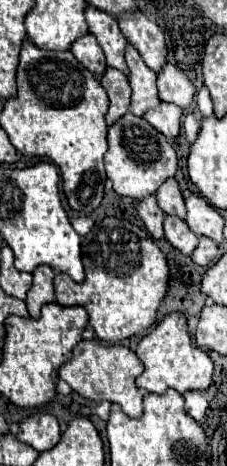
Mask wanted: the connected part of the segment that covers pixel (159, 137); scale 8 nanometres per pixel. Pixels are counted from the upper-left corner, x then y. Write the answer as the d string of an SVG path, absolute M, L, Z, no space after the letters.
M127 112L119 122L115 122L115 124L109 128L107 140L109 140L109 150L107 150L107 154L105 154L105 170L107 170L107 178L113 182L113 190L115 190L119 196L129 196L129 198L133 198L133 200L143 200L143 198L155 194L157 188L159 188L167 178L173 178L175 172L177 172L177 168L179 168L179 166L177 166L177 162L179 162L177 152L175 152L175 148L167 142L167 138L165 138L161 132L157 132L147 120L131 114L131 112Z

